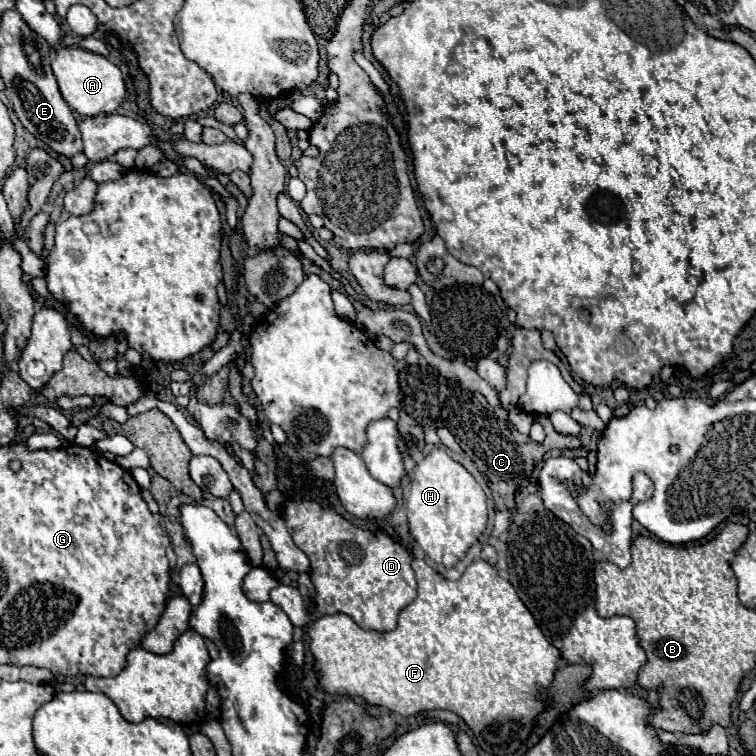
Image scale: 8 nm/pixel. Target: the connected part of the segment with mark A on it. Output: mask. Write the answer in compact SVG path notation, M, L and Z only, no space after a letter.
M58 47L52 59L52 71L56 75L64 101L68 103L70 109L74 109L82 117L112 113L126 97L126 83L122 79L120 69L98 53L78 47Z

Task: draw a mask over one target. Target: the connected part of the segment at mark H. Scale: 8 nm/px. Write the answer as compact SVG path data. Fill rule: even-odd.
M432 449L416 467L406 495L410 535L432 563L452 567L464 559L468 547L484 533L488 521L486 495L476 479L444 449Z

